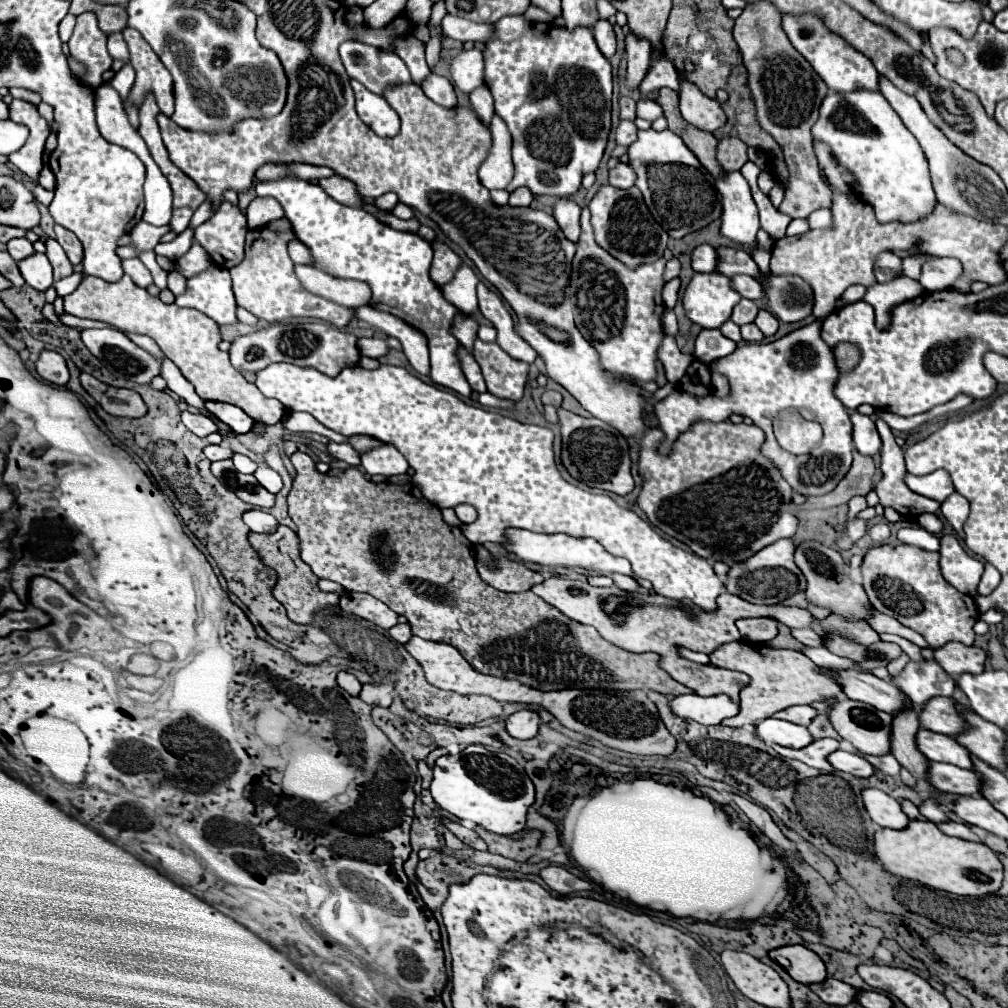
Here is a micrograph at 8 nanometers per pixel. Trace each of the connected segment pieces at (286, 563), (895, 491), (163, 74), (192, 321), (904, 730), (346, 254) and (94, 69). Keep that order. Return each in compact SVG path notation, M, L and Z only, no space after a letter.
M278 526L278 530L272 532L272 534L254 534L252 532L250 534L250 544L262 556L264 564L268 564L270 568L274 568L278 572L278 584L274 586L274 596L286 608L290 620L294 620L298 624L310 624L312 612L316 612L318 608L338 610L340 594L338 592L322 592L318 588L318 576L314 576L310 566L306 566L302 562L300 540L288 526Z
M876 420L878 434L882 438L882 450L880 450L880 470L882 470L882 480L874 486L874 492L880 498L880 504L886 508L894 508L898 514L906 518L914 518L924 513L935 513L938 510L938 504L930 498L924 498L906 484L902 484L902 476L906 472L904 468L904 452L902 448L894 442L892 430L884 420Z
M126 28L123 36L130 48L130 62L136 70L136 86L132 90L132 98L144 98L146 92L151 92L161 111L156 116L156 122L172 122L168 118L174 111L172 74L166 70L166 66L160 62L140 32Z
M126 274L118 282L106 282L96 276L84 276L80 286L72 294L64 296L64 310L78 318L106 322L124 332L150 336L166 354L166 358L170 358L178 366L182 376L192 382L196 394L202 400L234 404L242 408L250 418L266 426L278 424L284 416L284 404L278 400L266 398L256 388L256 384L248 382L230 364L228 352L222 352L218 348L222 338L220 338L218 324L214 324L214 320L202 316L202 312L196 312L194 308L178 308L176 304L160 302L158 296L152 296L144 288L136 286L132 278Z
M914 704L912 708L906 708L904 712L896 712L892 716L890 752L916 778L924 778L926 768L928 768L928 760L918 752L918 748L914 744L914 736L920 728L918 726L918 708L920 706Z
M294 174L268 182L258 180L256 194L262 198L272 196L282 204L284 216L290 220L296 238L310 248L316 260L316 268L332 272L332 276L338 278L366 282L372 288L370 304L374 308L402 318L404 322L422 330L424 336L428 336L430 380L434 384L446 386L466 398L472 396L472 388L464 378L456 356L458 340L450 334L450 326L458 310L442 300L442 292L438 292L438 286L428 276L430 260L434 254L430 242L414 232L394 230L378 222L362 208L352 208L330 200L322 188L316 188L314 184L304 182Z
M86 12L76 18L76 28L72 38L68 40L70 56L84 64L86 72L80 76L80 82L98 88L102 84L102 72L110 70L112 56L106 50L108 36L98 28L96 14Z

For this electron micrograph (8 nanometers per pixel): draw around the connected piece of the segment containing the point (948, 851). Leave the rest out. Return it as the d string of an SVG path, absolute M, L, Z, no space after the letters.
M912 820L910 828L904 830L880 830L874 836L874 856L882 866L906 880L918 880L934 890L944 890L962 896L984 896L992 894L1002 886L1002 862L986 846L952 838L942 834L936 824Z

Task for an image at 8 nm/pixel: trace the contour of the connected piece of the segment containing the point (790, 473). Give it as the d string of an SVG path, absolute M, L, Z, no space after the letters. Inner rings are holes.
M812 322L804 328L798 328L784 338L778 338L768 344L738 344L738 348L718 358L710 364L712 372L720 372L730 380L730 394L726 398L676 398L674 392L668 394L654 406L660 428L666 434L662 442L662 452L668 452L672 440L690 428L692 420L710 420L722 422L732 414L748 416L752 422L764 430L766 440L762 444L762 454L780 470L782 478L792 486L794 492L802 496L822 496L836 488L836 484L846 476L852 464L852 422L848 410L834 396L834 384L838 380L838 368L834 362L832 350L820 338L820 322ZM782 410L798 410L802 418L810 422L820 422L824 430L822 448L818 454L834 456L794 456L782 450L772 434L772 418Z

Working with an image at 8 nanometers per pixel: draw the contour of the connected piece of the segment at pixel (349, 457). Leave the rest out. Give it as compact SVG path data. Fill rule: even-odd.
M330 442L330 444L328 444L328 452L330 452L334 458L338 458L338 460L350 464L350 466L360 466L360 454L350 446L350 442L342 442L342 444Z

